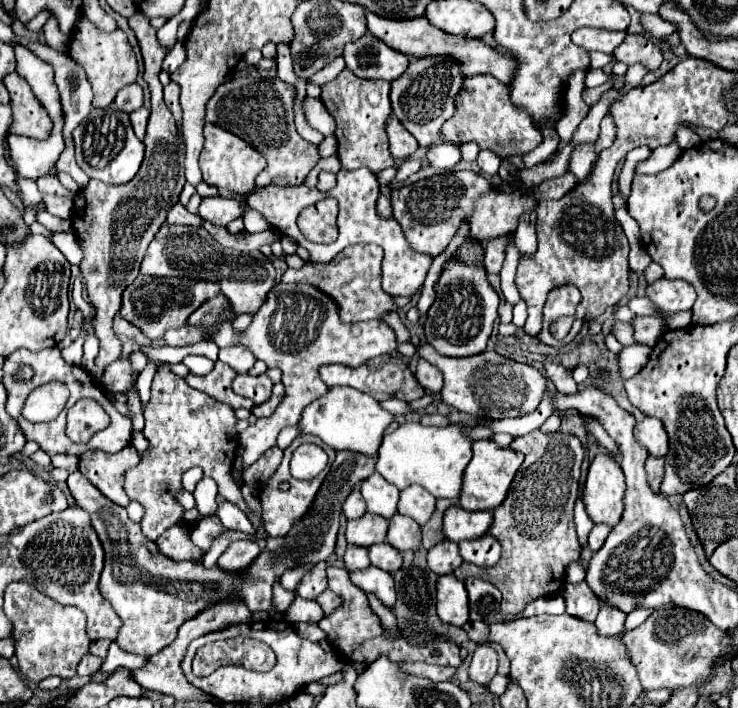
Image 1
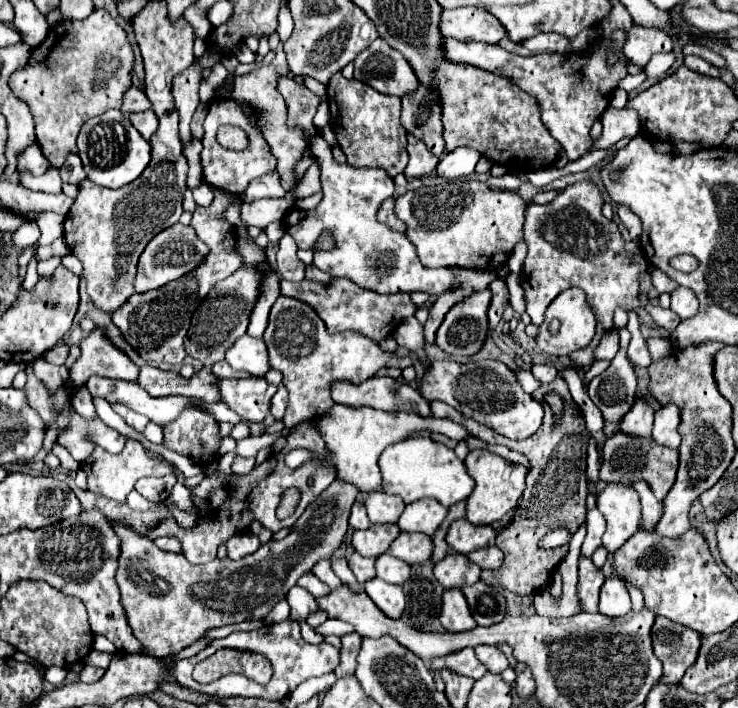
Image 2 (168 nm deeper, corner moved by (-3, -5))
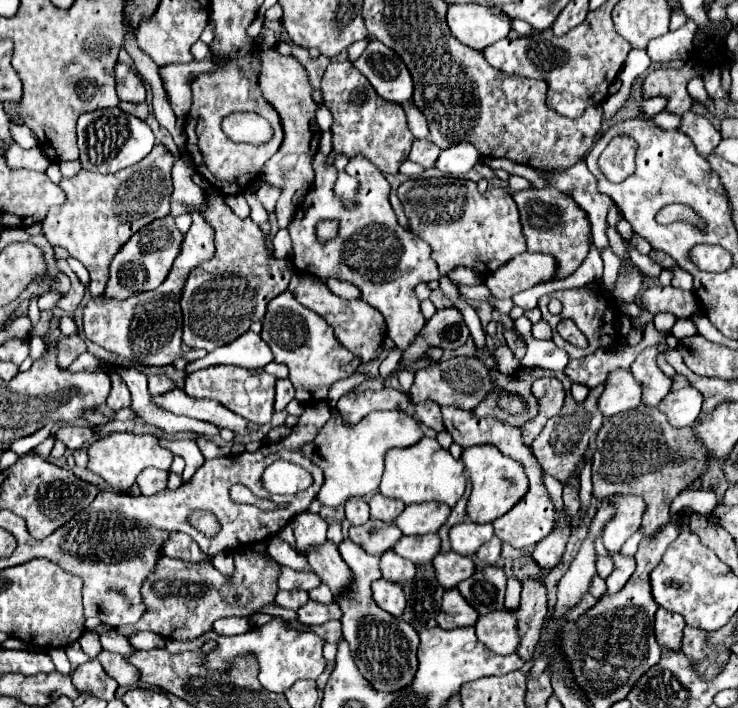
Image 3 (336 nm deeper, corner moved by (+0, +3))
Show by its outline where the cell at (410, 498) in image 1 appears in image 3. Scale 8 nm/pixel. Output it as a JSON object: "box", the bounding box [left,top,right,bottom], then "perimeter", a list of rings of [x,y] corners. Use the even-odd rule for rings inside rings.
{"box":[394,502,450,536],"perimeter":[[[424,502],[424,504],[406,506],[394,524],[406,536],[420,536],[428,532],[438,532],[440,526],[448,520],[448,516],[450,516],[450,508],[446,504]]]}

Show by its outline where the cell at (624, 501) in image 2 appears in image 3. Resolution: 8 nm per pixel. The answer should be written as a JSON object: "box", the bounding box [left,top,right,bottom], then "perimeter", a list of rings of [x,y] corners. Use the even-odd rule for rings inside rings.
{"box":[602,496,646,554],"perimeter":[[[614,496],[612,500],[616,500],[616,516],[610,520],[608,528],[604,528],[602,540],[606,550],[614,554],[622,550],[622,544],[634,532],[638,532],[646,504],[640,496]]]}

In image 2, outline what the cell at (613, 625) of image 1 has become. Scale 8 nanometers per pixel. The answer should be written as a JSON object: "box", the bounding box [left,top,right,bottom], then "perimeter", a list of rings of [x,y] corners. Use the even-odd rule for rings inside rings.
{"box":[599,576,631,618],"perimeter":[[[615,576],[607,578],[601,586],[601,602],[599,602],[599,614],[609,618],[621,618],[627,612],[631,612],[631,598],[623,582]]]}

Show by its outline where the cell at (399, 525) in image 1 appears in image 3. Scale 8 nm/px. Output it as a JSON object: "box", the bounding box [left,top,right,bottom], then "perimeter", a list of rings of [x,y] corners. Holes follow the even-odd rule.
{"box":[394,534,440,564],"perimeter":[[[422,534],[422,536],[402,536],[400,544],[394,548],[402,558],[412,560],[414,564],[432,562],[434,556],[440,552],[440,538],[438,534]]]}

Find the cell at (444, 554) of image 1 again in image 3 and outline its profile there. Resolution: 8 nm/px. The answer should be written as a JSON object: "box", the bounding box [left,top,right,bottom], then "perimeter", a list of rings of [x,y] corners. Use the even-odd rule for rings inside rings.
{"box":[432,552,474,590],"perimeter":[[[456,552],[438,554],[432,564],[434,564],[440,586],[446,590],[456,588],[462,580],[466,580],[474,574],[474,562],[468,556],[460,556]]]}

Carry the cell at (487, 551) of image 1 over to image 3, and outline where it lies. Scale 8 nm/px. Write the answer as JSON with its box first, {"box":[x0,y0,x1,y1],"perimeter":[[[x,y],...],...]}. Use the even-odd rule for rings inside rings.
{"box":[478,536,502,564],"perimeter":[[[496,536],[484,544],[480,550],[478,550],[478,558],[484,562],[484,564],[496,564],[500,560],[500,552],[502,552],[502,542],[496,540]]]}

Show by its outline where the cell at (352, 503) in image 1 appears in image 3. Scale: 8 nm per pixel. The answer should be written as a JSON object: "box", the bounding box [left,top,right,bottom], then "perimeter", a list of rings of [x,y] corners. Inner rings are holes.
{"box":[346,498,370,526],"perimeter":[[[350,498],[346,502],[346,520],[352,526],[360,526],[370,518],[370,508],[364,498]]]}

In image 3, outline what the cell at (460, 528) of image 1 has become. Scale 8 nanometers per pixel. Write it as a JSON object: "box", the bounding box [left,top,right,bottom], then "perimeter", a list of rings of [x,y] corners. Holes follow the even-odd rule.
{"box":[450,522,494,556],"perimeter":[[[462,522],[452,526],[450,542],[452,550],[462,556],[474,556],[482,544],[486,544],[494,536],[492,524],[476,524],[476,522]]]}

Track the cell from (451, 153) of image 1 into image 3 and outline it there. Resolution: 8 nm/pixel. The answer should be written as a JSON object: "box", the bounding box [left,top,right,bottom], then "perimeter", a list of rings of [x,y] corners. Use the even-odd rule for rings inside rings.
{"box":[436,144,480,178],"perimeter":[[[456,144],[452,148],[442,150],[436,168],[448,176],[458,178],[470,172],[478,160],[480,160],[480,152],[472,144]]]}

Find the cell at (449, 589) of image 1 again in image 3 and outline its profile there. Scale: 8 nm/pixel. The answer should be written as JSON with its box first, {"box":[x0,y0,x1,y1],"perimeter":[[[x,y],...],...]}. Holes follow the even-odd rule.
{"box":[436,588,478,630],"perimeter":[[[456,588],[446,590],[442,598],[442,612],[438,614],[436,622],[442,630],[454,630],[462,626],[474,626],[478,620],[478,612],[460,596]],[[442,620],[464,620],[464,622],[442,622]]]}

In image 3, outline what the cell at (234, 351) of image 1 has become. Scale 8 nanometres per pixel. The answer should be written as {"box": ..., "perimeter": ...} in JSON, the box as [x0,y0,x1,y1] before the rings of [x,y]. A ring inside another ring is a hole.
{"box":[185,332,274,374],"perimeter":[[[246,332],[240,338],[236,338],[232,344],[220,346],[204,358],[188,363],[185,372],[190,374],[215,364],[232,364],[254,370],[254,368],[264,368],[272,360],[274,356],[270,346],[258,334]]]}

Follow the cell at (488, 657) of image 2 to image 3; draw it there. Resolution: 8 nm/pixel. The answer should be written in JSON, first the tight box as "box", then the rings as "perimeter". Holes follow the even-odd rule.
{"box":[476,610,520,654],"perimeter":[[[494,610],[480,616],[476,622],[476,636],[496,654],[512,654],[520,644],[518,618],[508,610]]]}

